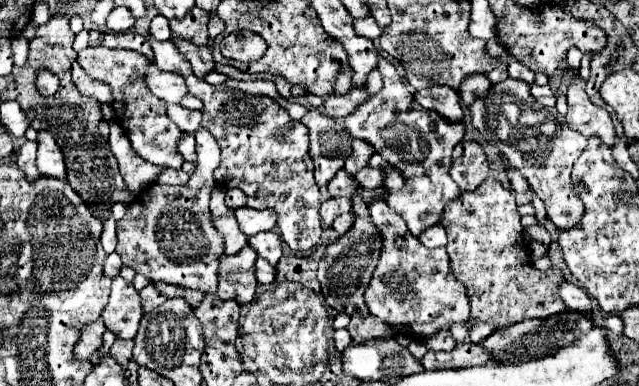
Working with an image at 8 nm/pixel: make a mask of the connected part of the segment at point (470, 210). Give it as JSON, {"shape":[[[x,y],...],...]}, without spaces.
{"shape":[[[488,177],[478,189],[464,191],[456,201],[450,201],[444,207],[442,225],[448,233],[450,267],[454,277],[464,283],[470,299],[470,325],[486,321],[508,327],[524,319],[546,319],[566,311],[556,293],[558,283],[564,279],[562,271],[538,271],[532,265],[514,195],[496,179]]]}

